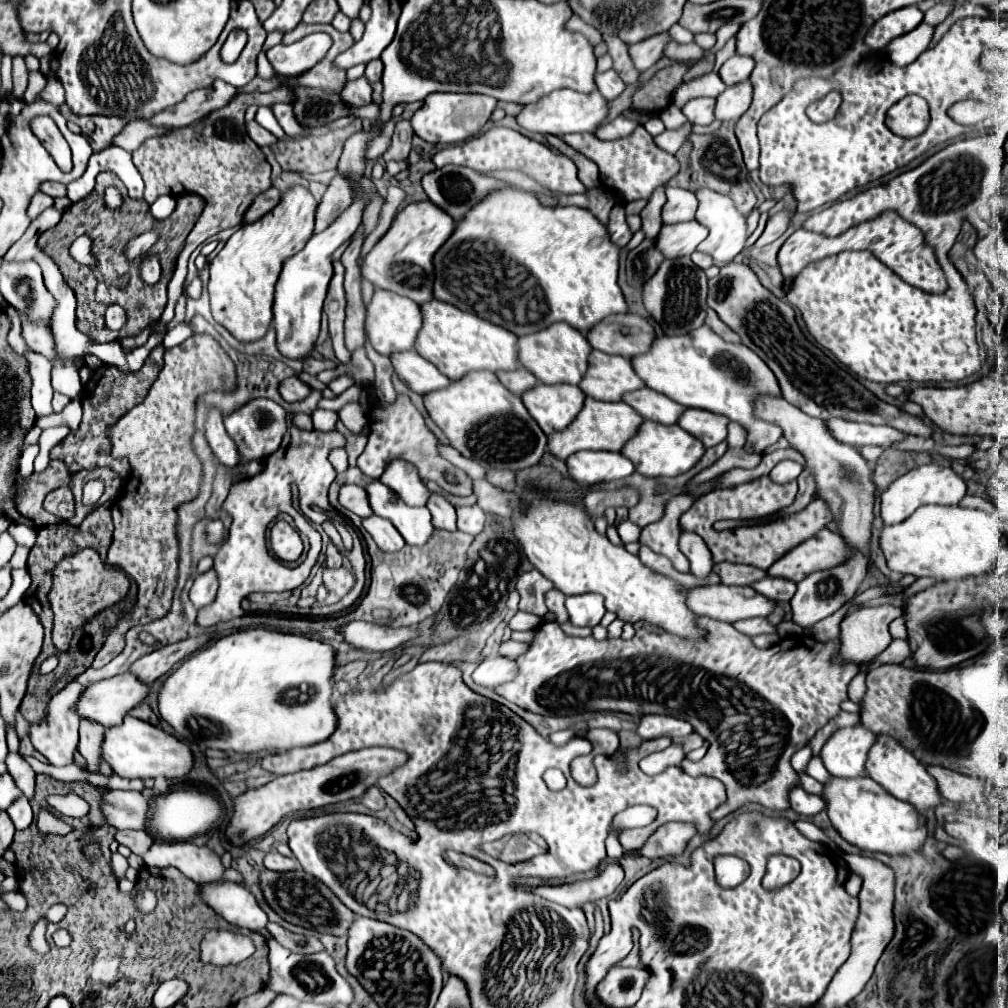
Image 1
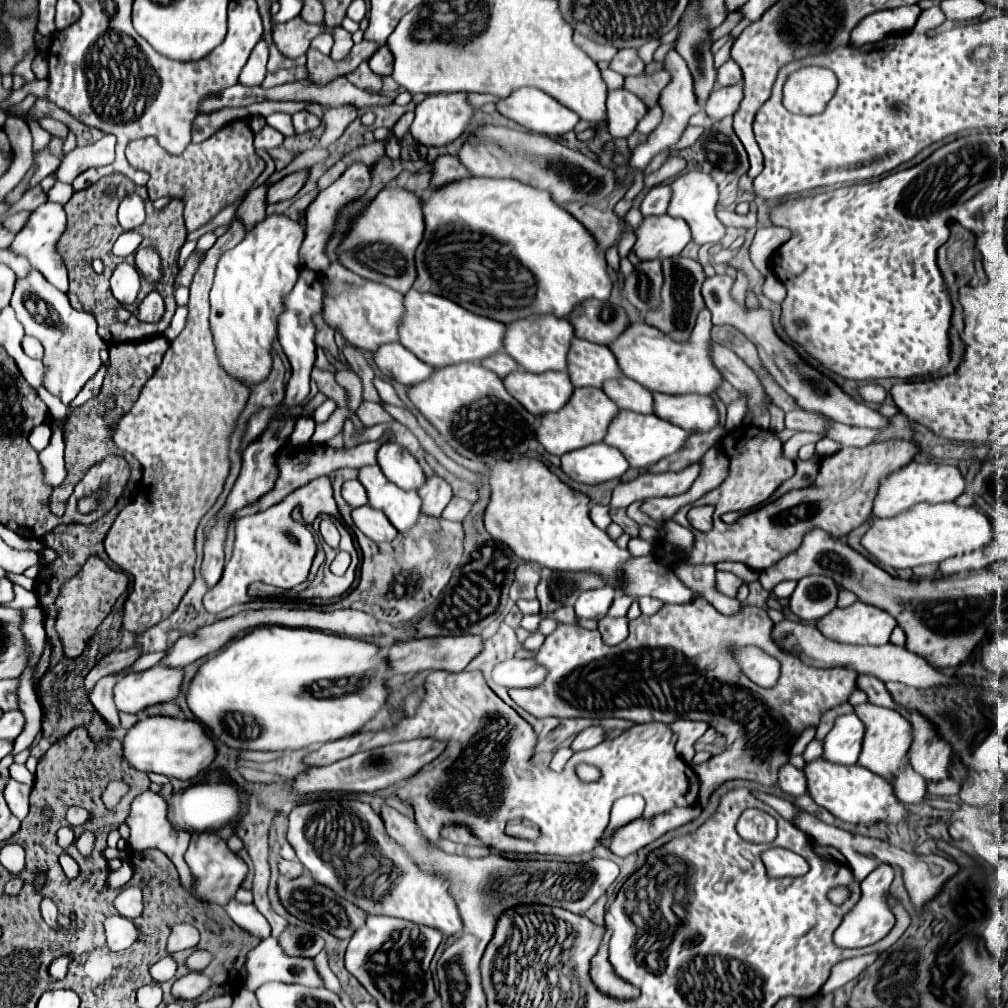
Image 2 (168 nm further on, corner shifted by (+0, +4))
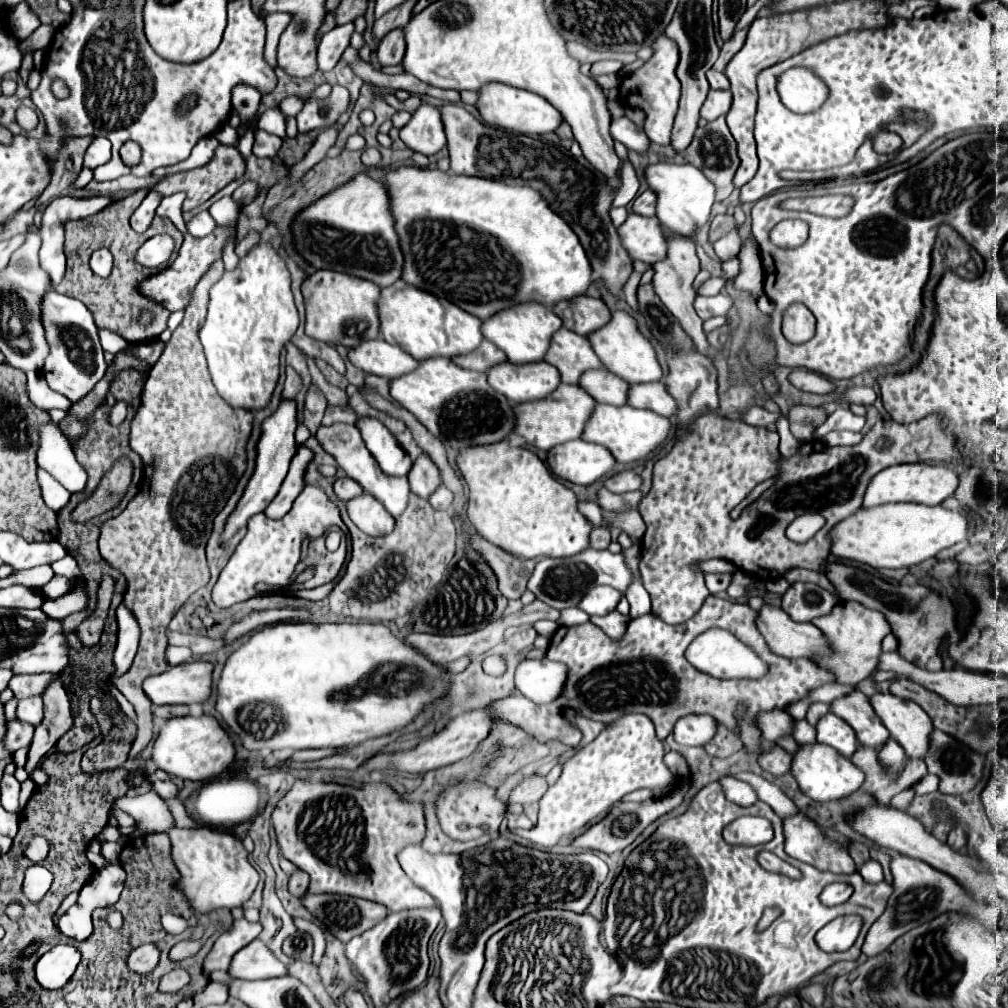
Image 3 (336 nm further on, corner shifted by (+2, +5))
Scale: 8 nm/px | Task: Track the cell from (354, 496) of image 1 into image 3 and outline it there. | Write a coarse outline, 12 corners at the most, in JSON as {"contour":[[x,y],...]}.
{"contour":[[338,478],[334,492],[348,502],[362,494],[360,484],[352,478]]}

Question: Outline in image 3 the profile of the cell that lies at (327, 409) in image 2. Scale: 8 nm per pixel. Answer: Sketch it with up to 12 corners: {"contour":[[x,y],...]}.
{"contour":[[352,424],[320,426],[316,440],[348,478],[398,518],[404,476],[388,476]]}

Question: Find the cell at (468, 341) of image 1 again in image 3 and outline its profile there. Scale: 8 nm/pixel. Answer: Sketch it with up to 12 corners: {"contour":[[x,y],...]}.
{"contour":[[404,280],[380,290],[380,336],[414,360],[468,354],[480,320]]}

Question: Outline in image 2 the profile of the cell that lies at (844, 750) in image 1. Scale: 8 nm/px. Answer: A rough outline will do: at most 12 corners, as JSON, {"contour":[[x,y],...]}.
{"contour":[[842,715],[824,739],[824,759],[854,765],[866,733],[860,717]]}

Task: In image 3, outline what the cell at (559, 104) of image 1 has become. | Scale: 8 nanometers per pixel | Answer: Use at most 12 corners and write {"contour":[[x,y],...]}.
{"contour":[[490,82],[486,124],[526,136],[554,132],[560,112],[528,90]]}

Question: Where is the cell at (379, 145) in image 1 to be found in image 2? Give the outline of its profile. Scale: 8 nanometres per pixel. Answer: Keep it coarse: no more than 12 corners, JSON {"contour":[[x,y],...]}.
{"contour":[[356,161],[306,209],[300,263],[324,273],[340,211],[370,189]]}

